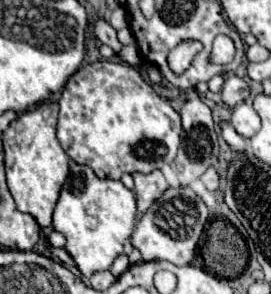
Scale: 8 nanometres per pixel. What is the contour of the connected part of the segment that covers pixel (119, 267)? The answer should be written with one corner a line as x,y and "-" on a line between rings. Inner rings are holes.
128,239
125,244
124,244
124,253
123,255
121,255
120,257
118,257
112,267
110,268
110,271
111,273
117,278
119,277
130,265
130,261
128,259
128,253
129,251
134,251
134,247
133,246
130,246
130,244
132,245
131,243
131,240
-
127,241
130,241
130,242
127,242

